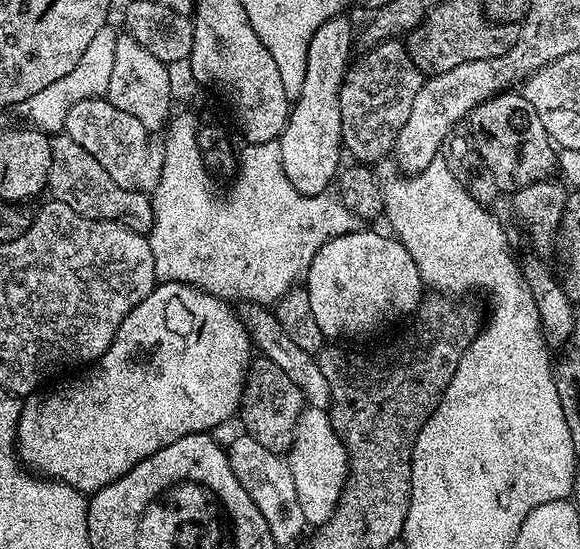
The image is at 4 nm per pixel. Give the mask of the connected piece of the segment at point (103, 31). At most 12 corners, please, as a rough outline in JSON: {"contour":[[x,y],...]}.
{"contour":[[107,23],[71,74],[19,105],[46,134],[65,131],[75,102],[104,97],[119,35]]}

